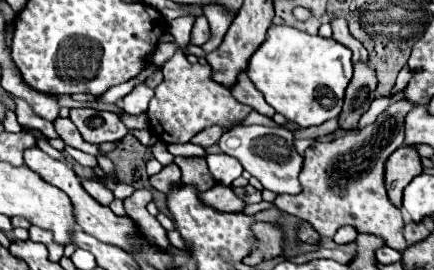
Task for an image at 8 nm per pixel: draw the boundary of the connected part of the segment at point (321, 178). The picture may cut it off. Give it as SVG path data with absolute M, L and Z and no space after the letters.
M399 99L391 103L375 123L363 127L357 135L345 135L333 141L315 141L311 145L311 155L305 155L305 163L299 173L303 191L299 195L277 195L275 207L309 221L315 231L325 237L333 237L343 225L353 225L359 233L381 235L389 247L403 251L407 247L403 239L403 217L387 199L383 165L405 141L403 119L411 107L413 103L407 103L407 99Z

